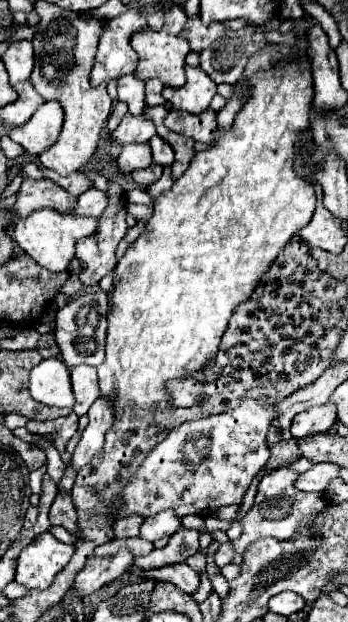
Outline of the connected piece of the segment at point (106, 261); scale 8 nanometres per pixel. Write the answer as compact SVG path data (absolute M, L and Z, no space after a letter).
M109 182L109 188L107 188L107 198L109 198L109 204L107 208L103 210L101 218L99 218L99 226L95 230L95 234L87 236L87 238L81 238L77 242L77 258L85 264L81 266L83 272L79 276L79 280L85 284L85 286L91 286L95 282L99 282L107 272L111 272L115 266L117 266L117 258L115 258L115 250L117 250L117 244L123 240L125 232L127 232L127 224L125 224L125 214L127 214L127 198L125 198L125 192L121 188L121 184L117 182Z

